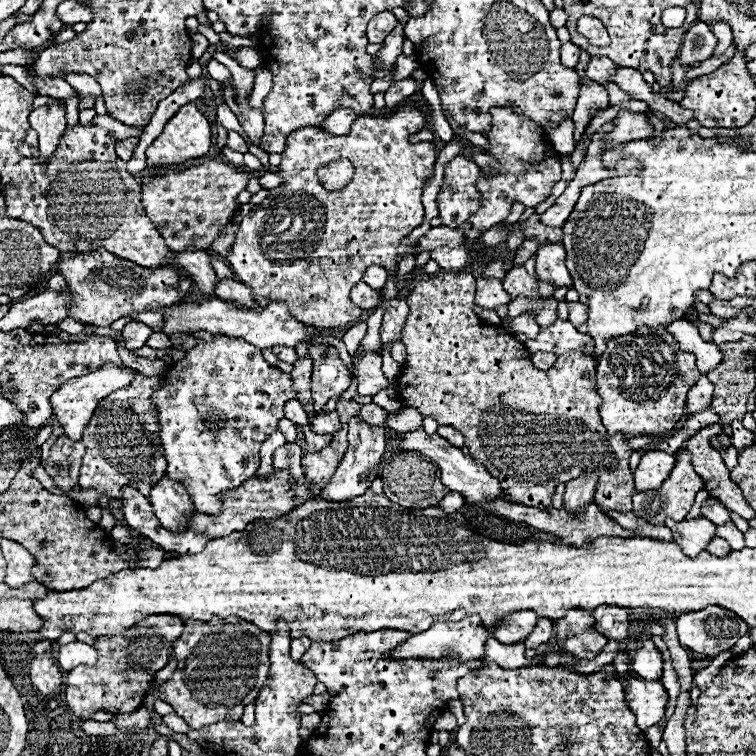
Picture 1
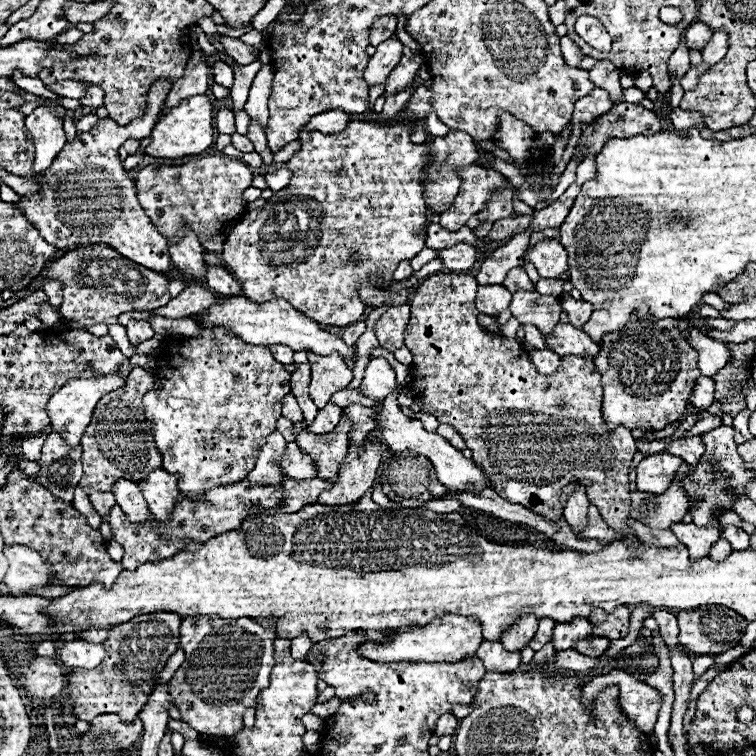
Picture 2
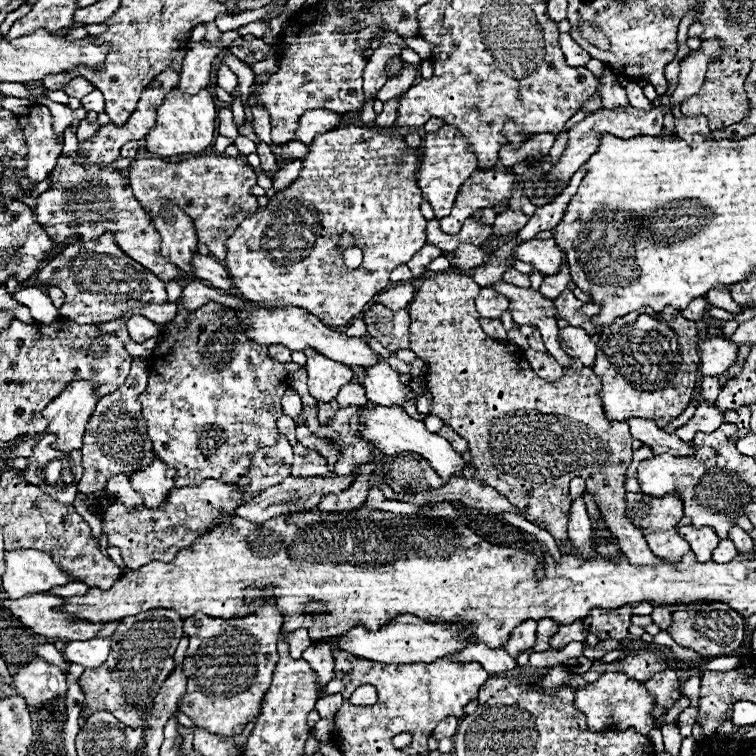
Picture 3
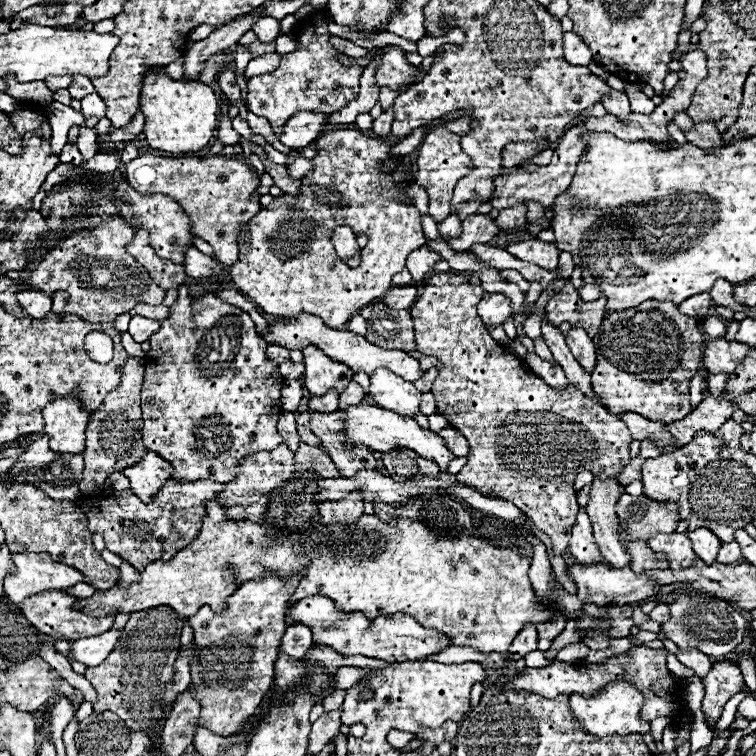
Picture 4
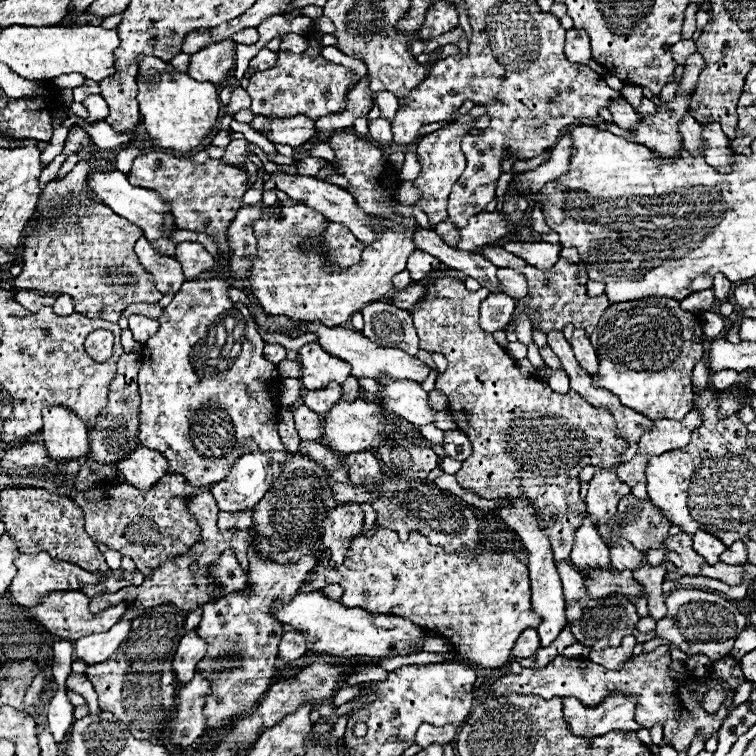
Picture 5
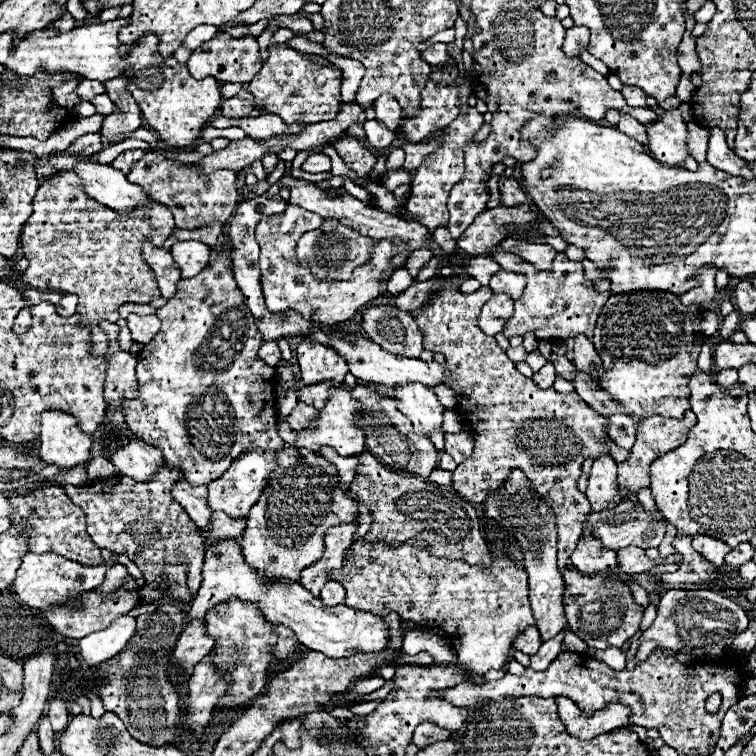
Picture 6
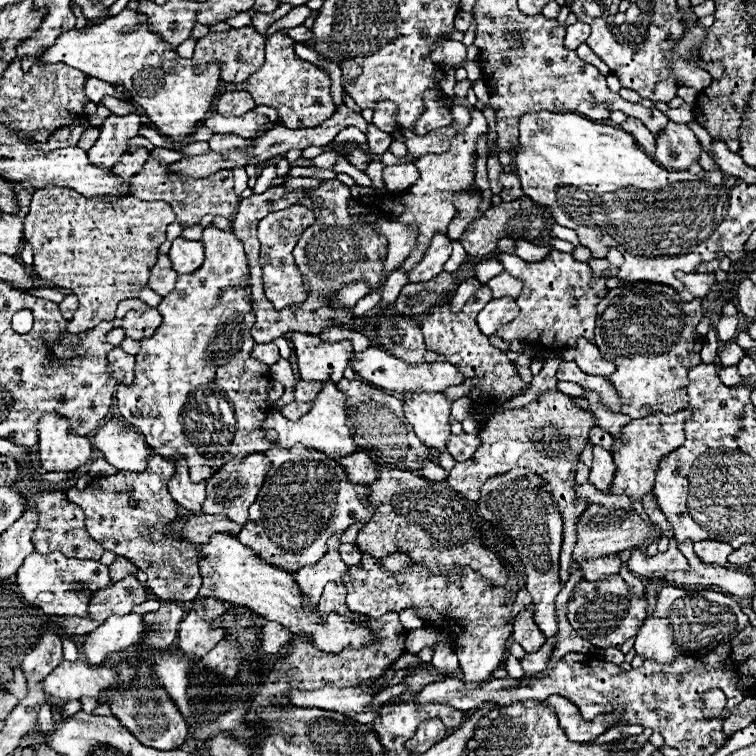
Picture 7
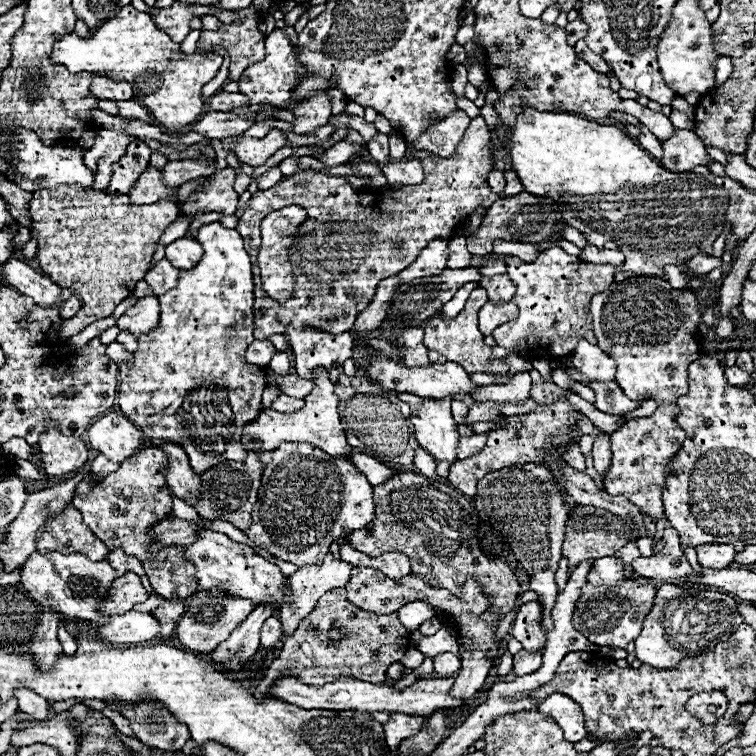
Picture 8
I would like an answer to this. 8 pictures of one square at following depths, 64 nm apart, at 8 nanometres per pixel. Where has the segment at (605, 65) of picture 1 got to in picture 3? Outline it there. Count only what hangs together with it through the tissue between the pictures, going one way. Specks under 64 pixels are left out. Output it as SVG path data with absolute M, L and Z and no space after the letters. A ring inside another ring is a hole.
M604 66L602 76L598 76L600 82L600 92L602 92L602 102L604 108L618 108L618 106L628 106L628 98L626 98L626 90L620 86L618 76L612 72L612 68Z

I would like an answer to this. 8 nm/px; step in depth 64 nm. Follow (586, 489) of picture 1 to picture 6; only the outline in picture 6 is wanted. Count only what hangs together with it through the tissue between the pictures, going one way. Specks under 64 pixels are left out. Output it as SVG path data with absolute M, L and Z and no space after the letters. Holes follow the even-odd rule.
M584 530L574 554L570 556L574 568L578 568L586 576L602 574L602 572L616 572L616 552L600 546L600 540L592 536L592 532Z

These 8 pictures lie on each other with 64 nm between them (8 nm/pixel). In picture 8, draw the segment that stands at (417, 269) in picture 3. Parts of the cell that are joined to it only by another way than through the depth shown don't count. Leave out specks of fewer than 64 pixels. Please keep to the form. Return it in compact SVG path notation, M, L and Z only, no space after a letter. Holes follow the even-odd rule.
M472 118L454 156L428 156L420 160L424 180L418 186L390 188L388 192L372 190L372 194L352 188L344 176L302 172L290 180L278 182L266 192L256 192L248 200L248 208L242 212L236 226L238 234L244 238L244 248L252 258L254 338L268 340L272 334L284 334L288 326L318 328L332 334L350 332L358 316L358 298L372 298L378 282L408 268L430 240L450 240L454 228L460 222L466 222L480 204L484 204L484 208L494 204L498 194L484 186L488 172L492 170L488 142L490 132L484 118ZM290 204L298 204L308 210L308 220L298 228L290 248L290 258L296 266L296 298L290 298L284 304L274 304L262 288L256 266L261 245L260 222L268 212ZM398 242L402 252L394 250L394 244ZM332 282L336 282L334 290ZM346 290L354 292L352 300L346 296Z

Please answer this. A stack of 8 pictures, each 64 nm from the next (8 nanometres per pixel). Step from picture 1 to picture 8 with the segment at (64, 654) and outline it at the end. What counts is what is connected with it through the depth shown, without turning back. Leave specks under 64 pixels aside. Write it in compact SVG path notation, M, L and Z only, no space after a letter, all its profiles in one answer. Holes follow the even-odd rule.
M126 612L122 616L110 616L110 622L96 630L96 636L110 646L124 646L124 644L142 644L150 640L160 626L156 618L148 612Z

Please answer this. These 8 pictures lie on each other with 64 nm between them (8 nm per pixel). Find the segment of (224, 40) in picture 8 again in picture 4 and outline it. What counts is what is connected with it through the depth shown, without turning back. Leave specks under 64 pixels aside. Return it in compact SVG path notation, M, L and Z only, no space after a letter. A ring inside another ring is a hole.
M216 54L216 56L212 56L206 64L204 64L204 74L202 74L202 82L206 82L206 84L212 84L216 78L218 78L218 74L220 74L220 70L228 64L226 62L228 60L228 54Z

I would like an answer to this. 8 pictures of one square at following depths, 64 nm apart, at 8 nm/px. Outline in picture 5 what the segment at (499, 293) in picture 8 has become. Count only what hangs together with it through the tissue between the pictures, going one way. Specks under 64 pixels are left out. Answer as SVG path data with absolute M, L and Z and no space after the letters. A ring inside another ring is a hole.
M498 268L498 280L506 288L506 292L516 300L520 300L528 294L526 278L520 272L512 270L512 268Z

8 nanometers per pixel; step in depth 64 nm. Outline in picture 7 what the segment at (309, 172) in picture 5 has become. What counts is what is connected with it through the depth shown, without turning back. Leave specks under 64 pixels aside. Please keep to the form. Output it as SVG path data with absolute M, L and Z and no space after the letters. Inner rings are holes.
M330 150L330 152L324 152L316 158L310 160L310 168L318 168L318 170L326 170L326 168L332 168L334 162L336 162L336 156L342 156L342 152L336 152L336 150Z

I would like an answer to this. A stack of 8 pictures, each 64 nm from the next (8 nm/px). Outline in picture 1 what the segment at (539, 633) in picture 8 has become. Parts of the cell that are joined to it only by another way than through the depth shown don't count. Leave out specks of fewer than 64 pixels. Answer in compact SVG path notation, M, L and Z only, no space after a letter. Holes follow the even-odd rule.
M514 612L512 616L506 616L500 622L496 622L496 626L492 628L492 636L504 644L520 642L532 632L536 620L536 612Z

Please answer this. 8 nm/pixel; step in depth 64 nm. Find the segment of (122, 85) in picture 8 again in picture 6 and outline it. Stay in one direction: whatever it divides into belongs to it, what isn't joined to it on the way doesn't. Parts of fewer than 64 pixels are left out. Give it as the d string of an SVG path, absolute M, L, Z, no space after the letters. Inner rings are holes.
M82 80L80 86L76 88L76 94L78 94L80 102L88 102L94 96L104 94L104 86L102 86L102 82L96 82L96 80Z

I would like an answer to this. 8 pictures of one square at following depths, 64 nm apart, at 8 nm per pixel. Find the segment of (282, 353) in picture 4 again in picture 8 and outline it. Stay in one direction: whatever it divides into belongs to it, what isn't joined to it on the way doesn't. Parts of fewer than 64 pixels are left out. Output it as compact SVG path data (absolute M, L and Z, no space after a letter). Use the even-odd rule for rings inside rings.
M254 340L246 350L246 360L252 364L268 366L274 354L276 354L276 348L270 340Z

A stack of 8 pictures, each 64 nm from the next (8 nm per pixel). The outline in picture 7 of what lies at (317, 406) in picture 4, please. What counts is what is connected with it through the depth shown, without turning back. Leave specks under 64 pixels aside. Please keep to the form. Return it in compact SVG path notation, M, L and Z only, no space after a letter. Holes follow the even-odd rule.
M298 380L294 386L294 396L298 402L314 402L314 398L318 396L318 392L322 390L324 382L304 382Z

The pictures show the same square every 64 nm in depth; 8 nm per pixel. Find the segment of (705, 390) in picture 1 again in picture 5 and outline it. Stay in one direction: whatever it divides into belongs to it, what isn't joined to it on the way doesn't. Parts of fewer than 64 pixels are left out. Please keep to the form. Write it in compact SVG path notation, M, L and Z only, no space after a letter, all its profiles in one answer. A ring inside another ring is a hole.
M728 370L714 372L714 374L710 376L710 386L716 388L718 392L720 392L720 390L726 390L726 388L730 388L730 386L734 384L736 376L738 376L738 372L728 372Z

